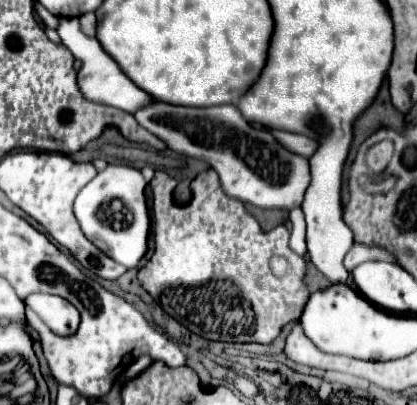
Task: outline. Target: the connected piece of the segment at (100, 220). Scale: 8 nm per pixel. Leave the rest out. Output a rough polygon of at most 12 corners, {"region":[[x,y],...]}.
{"region":[[109,164],[79,192],[87,240],[125,268],[147,252],[147,182]]}

